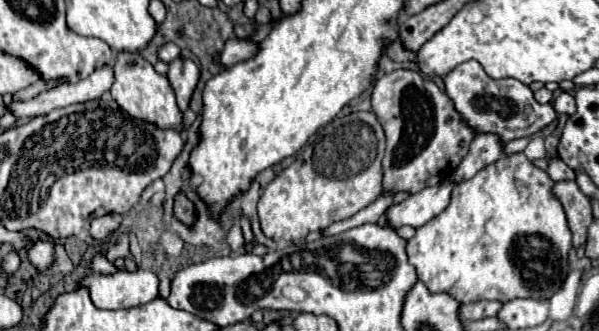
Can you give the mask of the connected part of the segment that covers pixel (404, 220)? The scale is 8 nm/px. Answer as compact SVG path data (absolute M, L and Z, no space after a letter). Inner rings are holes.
M447 181L427 187L419 193L413 193L409 199L391 205L385 211L387 225L391 229L399 229L403 225L409 225L413 229L425 225L431 221L431 217L439 215L447 205L449 205L449 195L451 195L453 185L447 185Z

